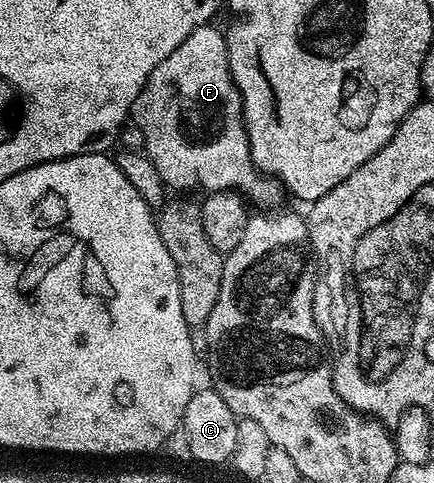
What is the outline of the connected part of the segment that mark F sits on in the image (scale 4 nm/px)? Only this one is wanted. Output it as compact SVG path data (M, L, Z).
M214 27L192 30L192 34L188 34L188 38L184 38L184 42L180 42L180 46L176 46L160 66L156 66L156 70L152 70L144 90L140 90L134 103L132 124L142 131L142 140L146 143L144 152L159 170L167 189L203 188L206 194L237 190L247 201L274 204L280 193L279 185L263 175L250 156L250 136L242 114L242 96L230 73L226 38L221 27Z

